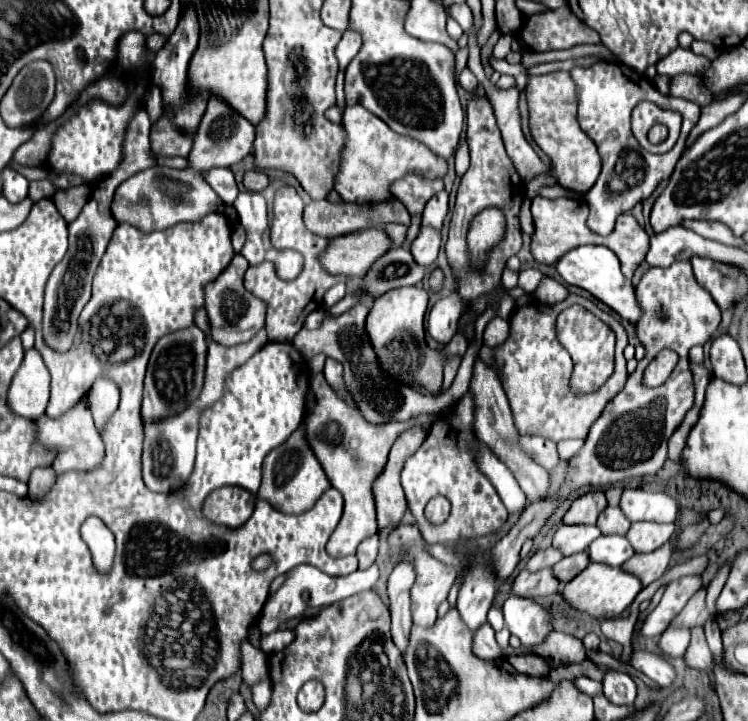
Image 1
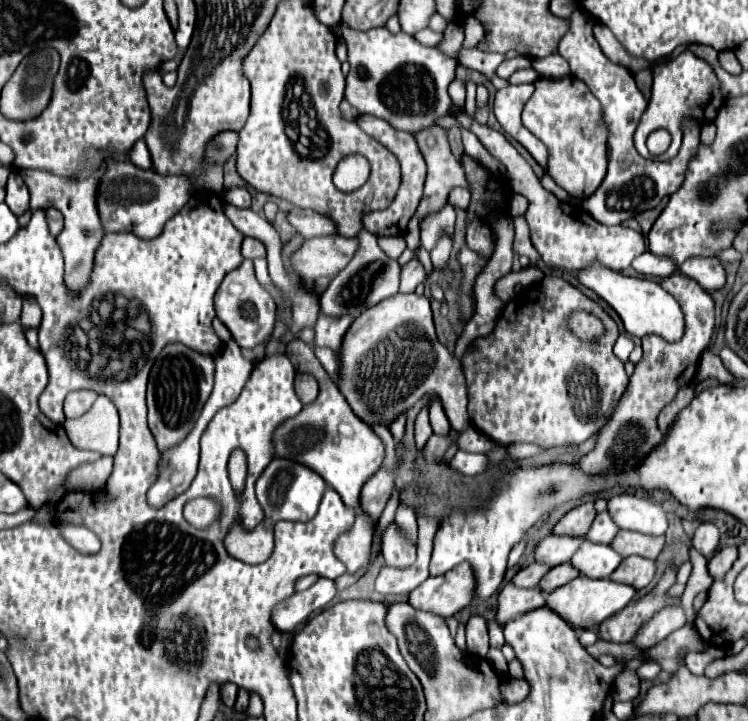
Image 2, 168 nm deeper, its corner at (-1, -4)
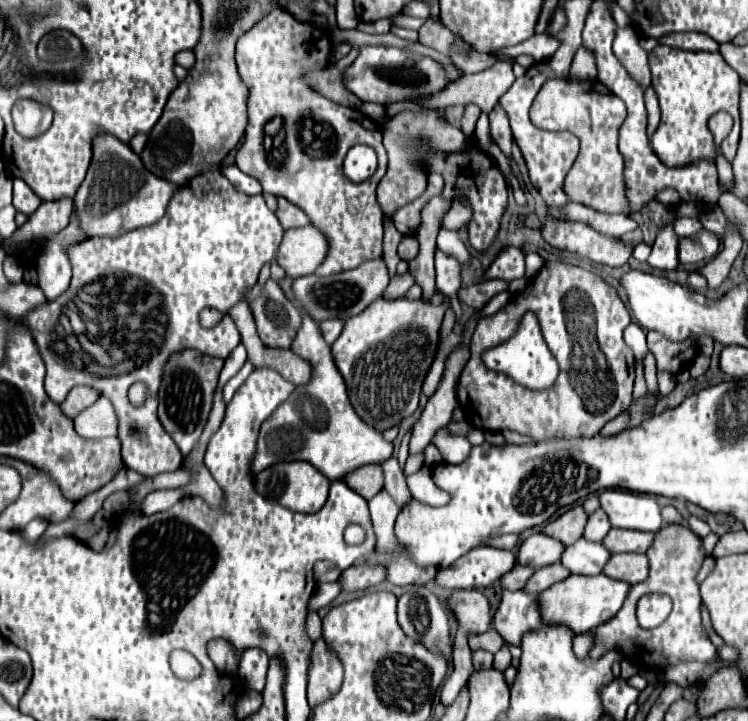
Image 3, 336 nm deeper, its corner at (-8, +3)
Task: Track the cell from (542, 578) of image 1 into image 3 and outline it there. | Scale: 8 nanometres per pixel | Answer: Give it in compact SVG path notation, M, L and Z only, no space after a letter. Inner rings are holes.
M503 592L501 606L495 612L497 632L513 646L521 646L521 638L535 628L541 628L541 614L535 594Z

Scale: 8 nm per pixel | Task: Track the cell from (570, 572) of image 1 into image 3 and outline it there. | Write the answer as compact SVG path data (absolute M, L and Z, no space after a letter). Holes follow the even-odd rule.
M551 564L551 566L539 568L539 570L533 572L531 580L523 586L523 592L527 592L527 594L539 594L545 588L553 586L555 582L559 582L559 580L563 580L567 576L569 576L569 572L561 564Z

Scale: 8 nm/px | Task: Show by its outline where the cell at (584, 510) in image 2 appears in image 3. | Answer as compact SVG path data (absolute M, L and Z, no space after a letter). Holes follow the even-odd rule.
M575 506L575 508L567 510L563 516L559 516L557 520L543 526L541 532L545 536L551 536L551 538L563 542L565 546L569 546L569 544L577 542L583 536L585 522L587 522L587 514L583 512L581 506Z

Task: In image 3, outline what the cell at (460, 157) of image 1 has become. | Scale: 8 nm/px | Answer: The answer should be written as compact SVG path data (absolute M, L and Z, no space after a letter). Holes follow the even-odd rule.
M455 202L453 208L443 216L443 228L445 230L459 230L467 220L471 218L471 208L467 204Z

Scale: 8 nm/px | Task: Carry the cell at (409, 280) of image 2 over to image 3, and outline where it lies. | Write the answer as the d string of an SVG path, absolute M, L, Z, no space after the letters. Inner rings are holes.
M403 274L403 276L395 276L395 278L391 278L391 284L387 286L387 296L383 296L383 298L389 298L389 300L393 300L393 298L401 298L409 288L413 286L413 278L411 278L411 274Z

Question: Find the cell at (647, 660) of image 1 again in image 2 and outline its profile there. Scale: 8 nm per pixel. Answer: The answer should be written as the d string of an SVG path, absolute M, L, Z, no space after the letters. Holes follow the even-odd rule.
M624 669L616 679L614 679L614 701L632 701L638 696L640 690L640 680L636 671Z

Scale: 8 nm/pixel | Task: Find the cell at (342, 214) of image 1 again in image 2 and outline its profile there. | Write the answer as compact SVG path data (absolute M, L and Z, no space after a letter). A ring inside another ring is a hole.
M292 209L288 215L288 221L294 225L294 229L304 237L324 237L324 235L334 235L338 233L338 227L328 219L326 215L320 215L312 209Z

